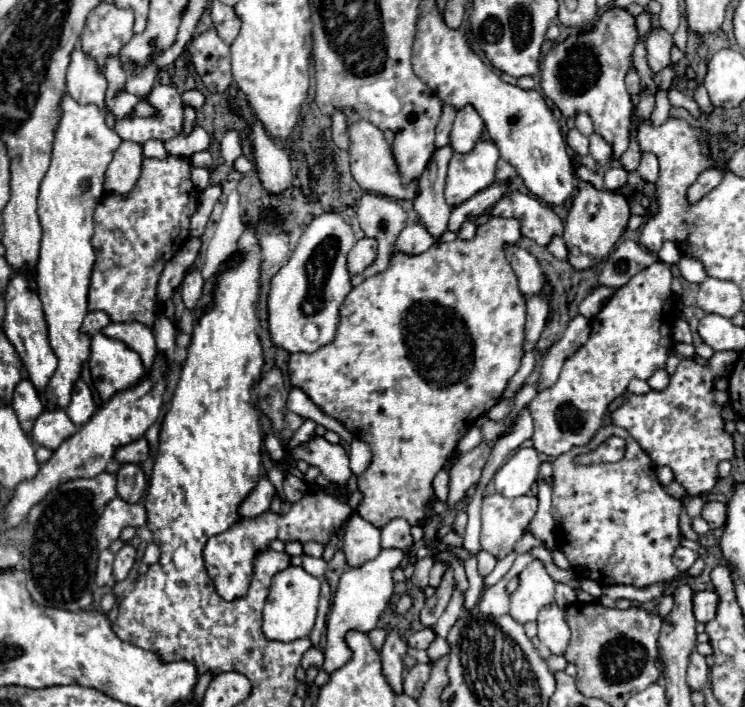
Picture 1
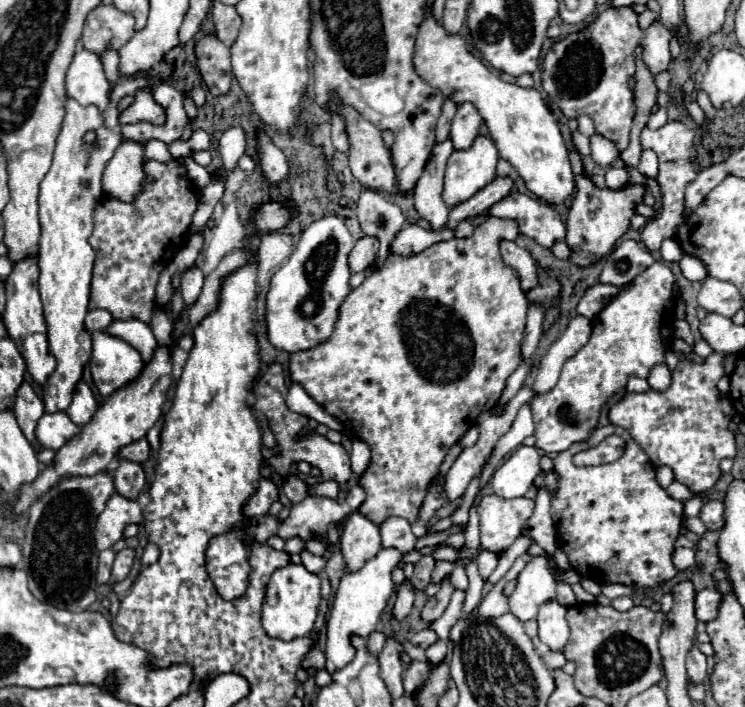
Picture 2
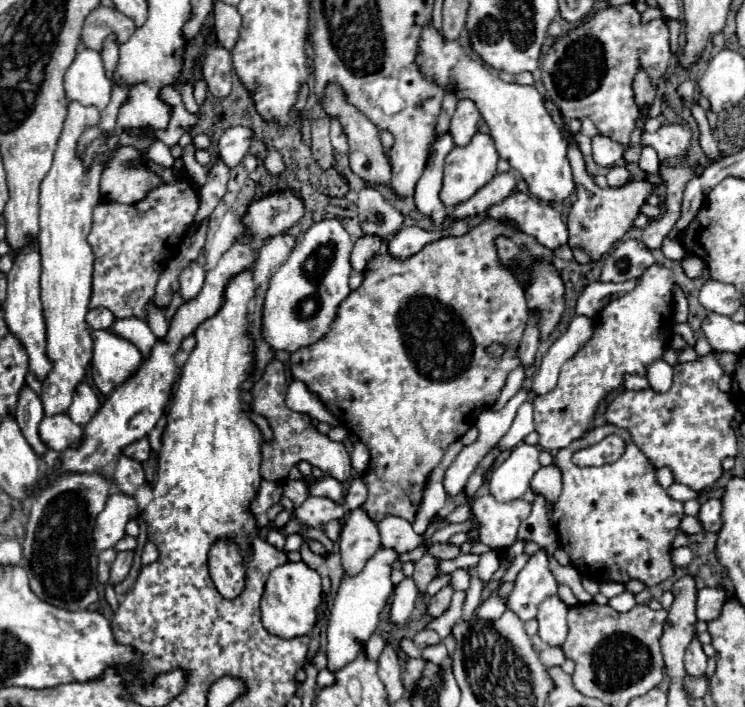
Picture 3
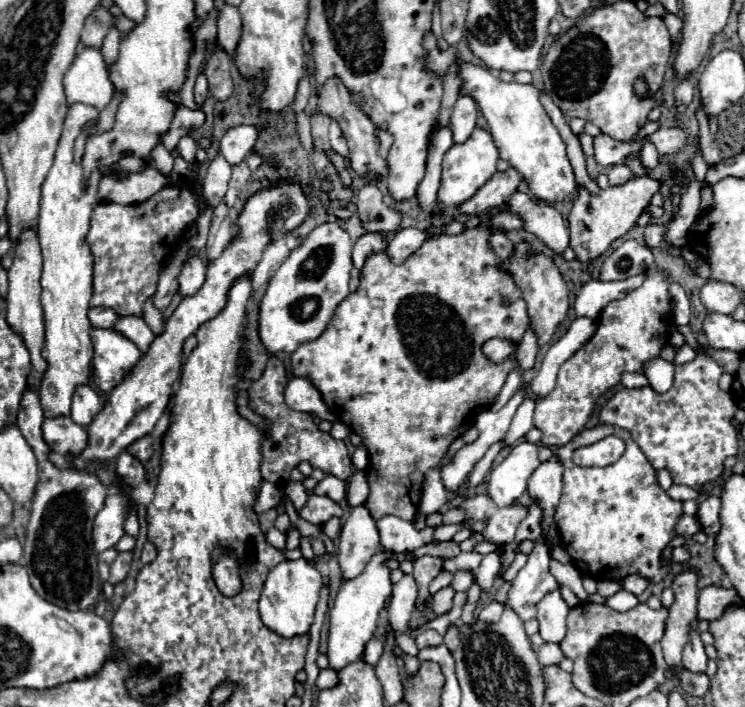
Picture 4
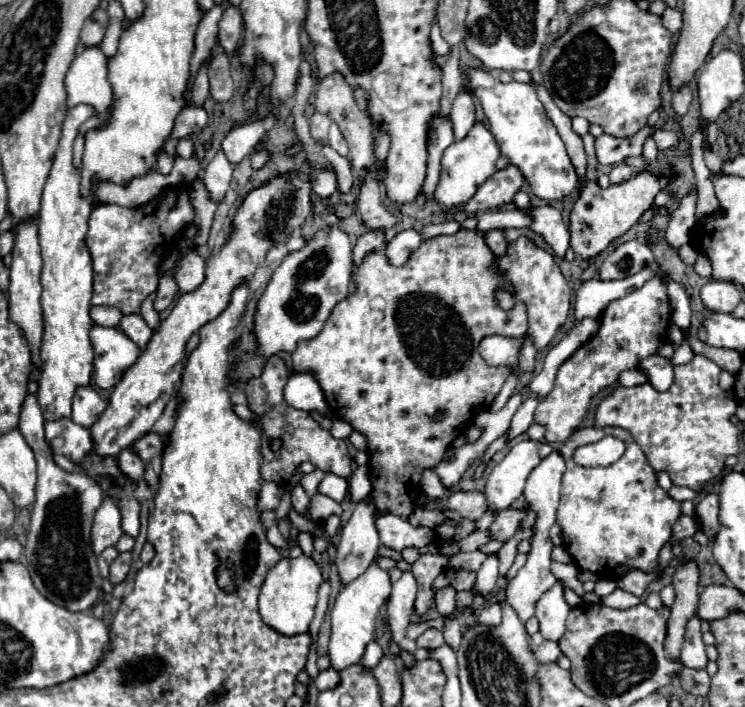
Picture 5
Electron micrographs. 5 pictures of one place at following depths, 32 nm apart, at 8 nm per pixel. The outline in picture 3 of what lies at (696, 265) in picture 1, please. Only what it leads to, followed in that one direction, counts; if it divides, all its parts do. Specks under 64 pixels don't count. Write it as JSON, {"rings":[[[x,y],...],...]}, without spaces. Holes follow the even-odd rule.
{"rings":[[[684,258],[684,260],[682,260],[682,266],[684,266],[684,272],[686,272],[690,278],[698,278],[698,276],[702,276],[704,260],[700,260],[700,258]]]}

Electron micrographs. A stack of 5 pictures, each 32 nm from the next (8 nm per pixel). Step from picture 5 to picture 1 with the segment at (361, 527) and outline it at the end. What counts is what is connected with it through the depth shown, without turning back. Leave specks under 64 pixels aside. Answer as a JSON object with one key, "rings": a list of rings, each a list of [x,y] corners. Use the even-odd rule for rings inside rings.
{"rings":[[[356,512],[350,516],[342,536],[342,550],[350,568],[358,568],[368,558],[376,558],[380,548],[380,534],[374,524],[368,524]]]}

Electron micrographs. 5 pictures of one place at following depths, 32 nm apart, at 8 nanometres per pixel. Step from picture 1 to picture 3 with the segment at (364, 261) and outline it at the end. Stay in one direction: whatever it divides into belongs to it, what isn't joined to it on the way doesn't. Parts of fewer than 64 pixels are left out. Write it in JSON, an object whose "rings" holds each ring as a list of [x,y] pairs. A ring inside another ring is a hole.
{"rings":[[[366,234],[366,236],[358,238],[358,242],[354,244],[354,250],[352,250],[352,258],[350,258],[352,268],[358,270],[358,272],[362,272],[364,266],[366,266],[366,262],[380,252],[380,246],[382,246],[380,236],[368,236]]]}

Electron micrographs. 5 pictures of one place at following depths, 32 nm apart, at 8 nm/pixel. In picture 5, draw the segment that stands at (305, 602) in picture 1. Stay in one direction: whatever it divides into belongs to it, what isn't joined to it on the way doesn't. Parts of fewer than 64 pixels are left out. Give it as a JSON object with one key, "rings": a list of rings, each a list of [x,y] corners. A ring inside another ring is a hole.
{"rings":[[[300,554],[298,558],[282,558],[274,568],[268,570],[268,576],[262,584],[262,592],[260,592],[262,620],[270,628],[286,636],[308,632],[308,626],[314,618],[314,606],[316,606],[320,582],[322,582],[320,566],[312,556]]]}

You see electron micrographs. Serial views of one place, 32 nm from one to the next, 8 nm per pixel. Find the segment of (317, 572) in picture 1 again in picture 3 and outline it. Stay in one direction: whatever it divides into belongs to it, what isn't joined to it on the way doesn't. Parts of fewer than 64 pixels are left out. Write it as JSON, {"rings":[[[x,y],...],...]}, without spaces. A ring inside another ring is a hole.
{"rings":[[[304,542],[304,544],[302,544],[302,548],[300,548],[300,554],[302,554],[302,560],[304,560],[304,562],[306,562],[310,568],[318,568],[318,566],[324,562],[324,558],[316,556],[316,554],[310,550],[308,542]]]}

